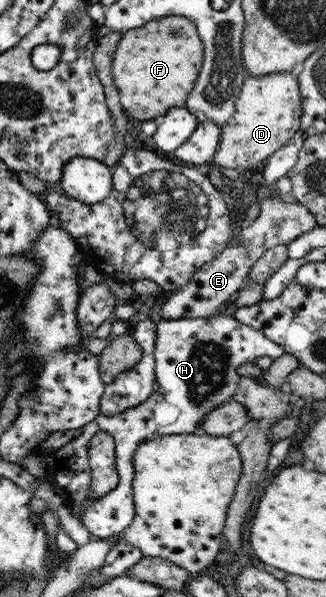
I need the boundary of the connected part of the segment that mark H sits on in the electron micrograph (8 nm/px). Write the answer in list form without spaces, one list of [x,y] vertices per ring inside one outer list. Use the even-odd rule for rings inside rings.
[[[222,313],[209,317],[181,318],[156,321],[154,342],[156,385],[152,394],[138,406],[114,416],[99,416],[82,428],[82,434],[53,451],[58,467],[52,476],[59,479],[60,495],[67,504],[85,502],[79,506],[80,521],[88,529],[91,538],[108,539],[125,533],[136,515],[132,480],[134,480],[134,452],[138,445],[152,438],[172,434],[200,433],[200,424],[218,406],[232,401],[238,390],[240,376],[238,366],[258,357],[276,359],[285,350],[262,331],[238,322],[232,315]],[[106,432],[114,437],[114,464],[118,484],[103,498],[92,501],[88,497],[92,485],[92,468],[89,464],[89,448],[94,436]]]

